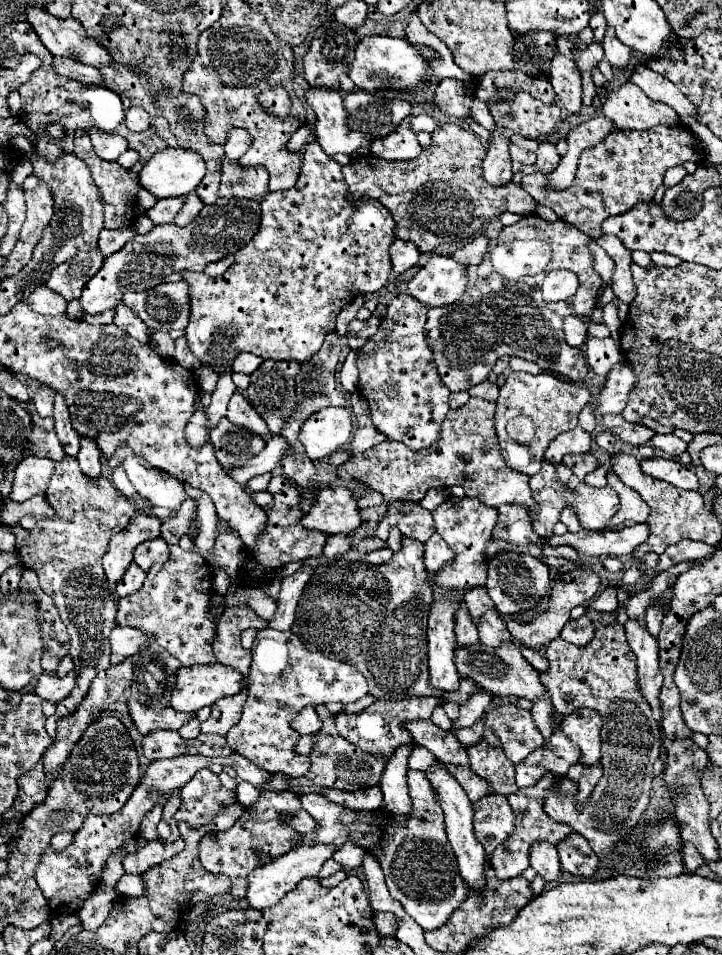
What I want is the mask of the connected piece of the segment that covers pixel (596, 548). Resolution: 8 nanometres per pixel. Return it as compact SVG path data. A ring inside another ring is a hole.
M636 524L632 528L624 530L600 530L600 532L590 532L590 530L580 530L576 534L566 532L564 536L546 536L544 540L550 546L572 546L584 556L628 556L642 540L648 536L648 526L646 524Z

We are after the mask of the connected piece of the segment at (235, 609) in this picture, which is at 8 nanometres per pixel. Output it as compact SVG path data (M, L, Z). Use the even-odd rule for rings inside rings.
M248 604L228 606L218 622L218 636L212 644L216 658L230 668L236 668L240 674L248 674L250 670L250 652L240 646L240 634L246 628L266 628L266 620L262 620Z

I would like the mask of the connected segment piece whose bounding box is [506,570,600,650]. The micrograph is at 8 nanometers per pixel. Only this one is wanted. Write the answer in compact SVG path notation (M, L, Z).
M578 570L578 572L572 572L572 574L558 576L554 588L550 590L550 608L544 614L540 614L534 622L528 622L528 624L520 624L520 622L508 620L506 626L508 626L512 638L518 644L524 644L524 646L534 648L534 650L544 650L548 642L552 642L556 636L560 636L560 630L570 620L570 610L574 606L580 606L580 604L592 600L594 596L598 596L598 592L600 592L600 578L594 572L580 572Z

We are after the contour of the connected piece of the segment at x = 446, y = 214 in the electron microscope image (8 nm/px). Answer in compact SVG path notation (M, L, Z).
M446 124L434 130L430 146L422 148L422 152L412 160L378 160L372 154L360 154L352 156L350 164L342 168L342 174L348 184L348 198L352 206L364 198L378 200L392 214L394 234L398 238L414 242L420 252L432 252L436 246L446 242L462 244L472 240L492 218L498 218L502 212L514 212L522 216L530 216L534 212L532 196L520 184L510 180L504 186L492 186L484 180L482 156L486 156L486 148L472 132L456 124Z

